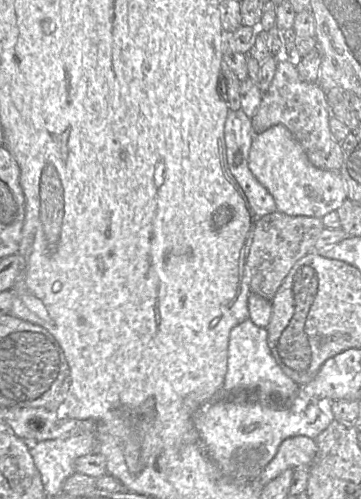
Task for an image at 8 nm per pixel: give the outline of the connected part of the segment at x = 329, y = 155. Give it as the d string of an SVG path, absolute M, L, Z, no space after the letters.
M285 60L278 61L274 78L268 90L263 93L262 101L251 122L256 134L276 124L284 125L301 144L314 166L324 170L339 170L344 160L344 150L332 136L330 117L326 91L317 83L302 80L296 65Z

